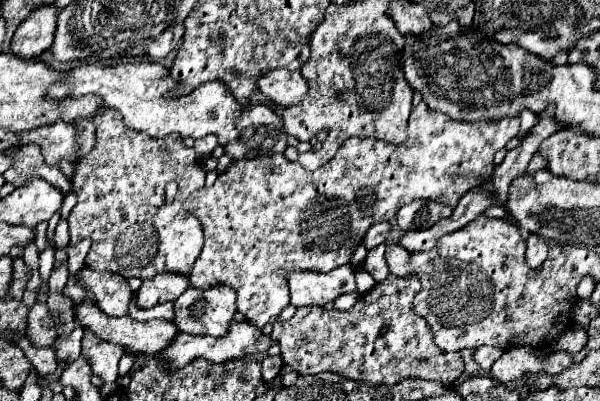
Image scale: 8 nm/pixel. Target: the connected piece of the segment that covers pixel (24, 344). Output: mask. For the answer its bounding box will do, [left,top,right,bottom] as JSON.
[17,336,57,376]

